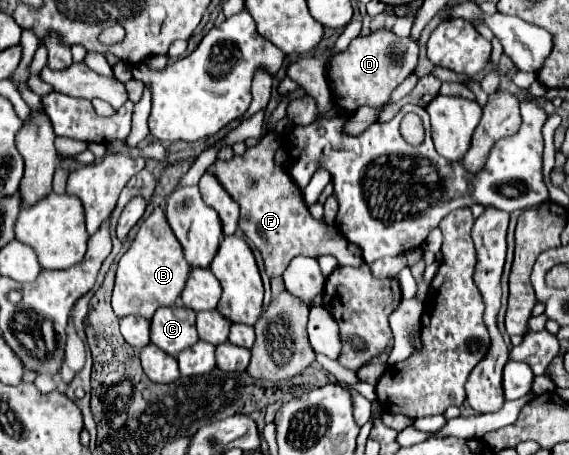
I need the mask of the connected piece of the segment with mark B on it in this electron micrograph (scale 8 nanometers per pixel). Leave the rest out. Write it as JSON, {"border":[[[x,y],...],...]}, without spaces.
{"border":[[[160,205],[140,225],[140,231],[134,243],[118,261],[116,285],[112,293],[114,313],[118,317],[142,315],[144,319],[152,319],[158,307],[172,307],[176,303],[188,279],[188,271],[190,271],[190,265],[182,257],[182,247],[178,245],[178,239],[174,237],[174,231],[166,221],[164,205]]]}

